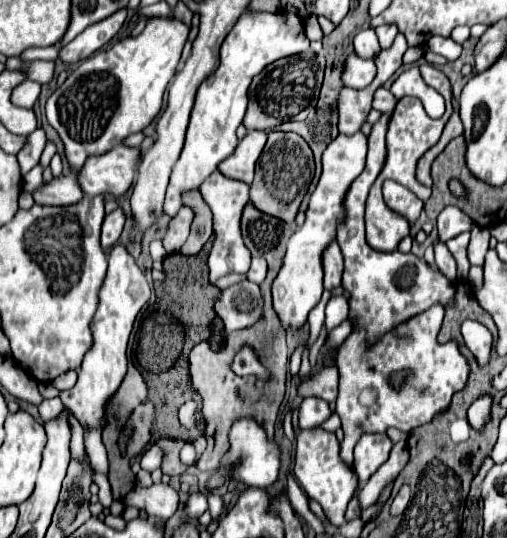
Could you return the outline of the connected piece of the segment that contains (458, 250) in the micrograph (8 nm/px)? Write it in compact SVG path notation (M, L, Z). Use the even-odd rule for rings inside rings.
M462 233L454 239L450 239L446 245L452 253L452 257L456 259L456 265L458 265L458 275L460 277L466 277L468 275L468 269L470 269L470 263L468 263L468 257L466 257L466 247L468 247L468 239L470 239L470 233Z

